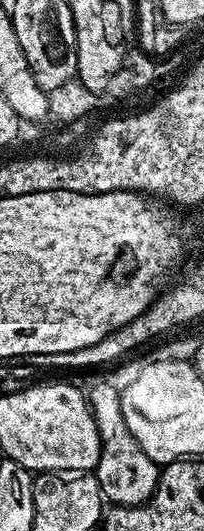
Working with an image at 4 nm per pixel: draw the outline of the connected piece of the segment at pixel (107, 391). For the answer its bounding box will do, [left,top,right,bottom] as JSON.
[88,383,160,507]

